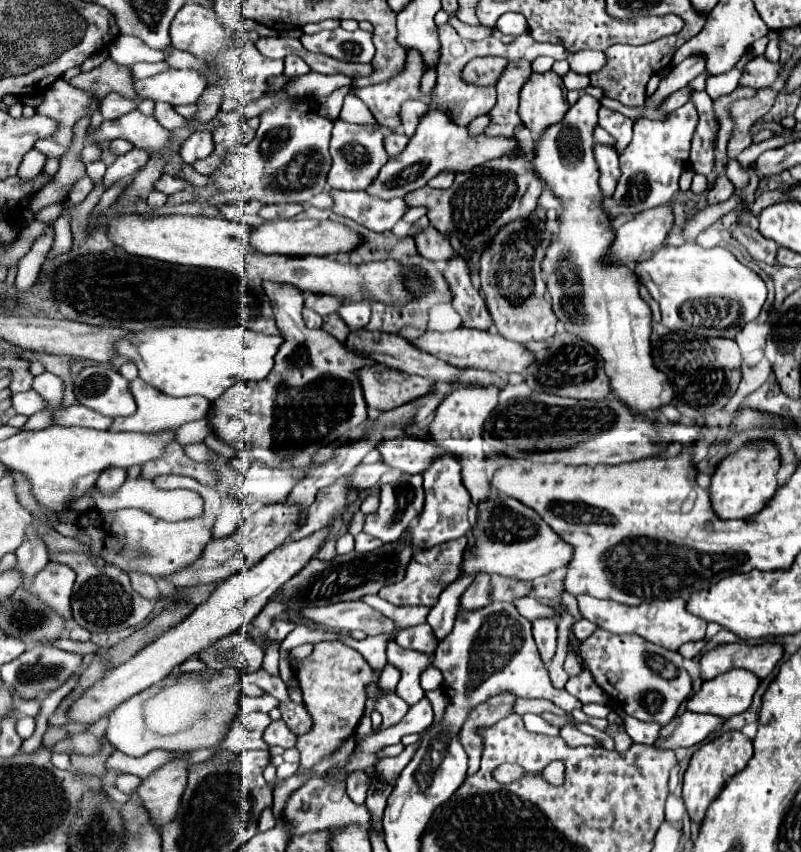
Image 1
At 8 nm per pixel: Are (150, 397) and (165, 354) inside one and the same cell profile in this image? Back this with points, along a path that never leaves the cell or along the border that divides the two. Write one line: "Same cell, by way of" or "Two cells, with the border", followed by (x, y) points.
Two cells, with the border (140, 376), (143, 381), (146, 381), (149, 385), (154, 385), (159, 391), (167, 395), (173, 397), (198, 395), (205, 397), (210, 402)

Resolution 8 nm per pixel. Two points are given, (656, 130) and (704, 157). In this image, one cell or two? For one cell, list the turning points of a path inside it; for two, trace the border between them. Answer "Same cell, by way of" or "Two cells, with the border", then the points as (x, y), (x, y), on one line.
Two cells, with the border (689, 166), (691, 141), (695, 129), (698, 125), (697, 108), (695, 107), (695, 105), (693, 105), (693, 102), (690, 100)

